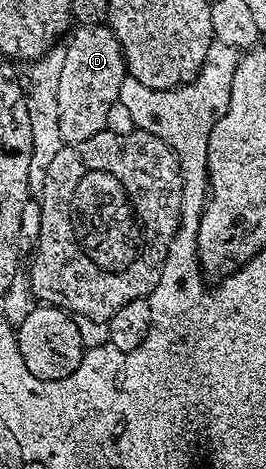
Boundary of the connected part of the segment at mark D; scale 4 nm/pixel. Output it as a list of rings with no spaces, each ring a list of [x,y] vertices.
[[[109,24],[94,25],[87,33],[78,33],[67,44],[67,55],[60,76],[60,135],[67,146],[79,145],[106,129],[108,113],[118,104],[118,92],[127,76],[122,44],[113,35]]]

